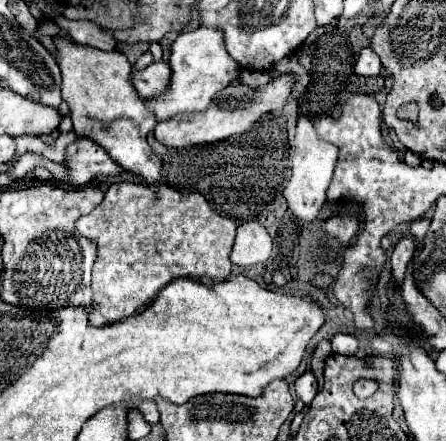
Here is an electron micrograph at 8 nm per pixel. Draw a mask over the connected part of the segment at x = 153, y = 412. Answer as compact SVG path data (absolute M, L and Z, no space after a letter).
M148 399L148 401L140 401L140 403L136 401L136 403L134 403L134 409L140 409L150 425L156 425L156 423L160 421L160 413L158 413L156 403L154 403L152 399Z

